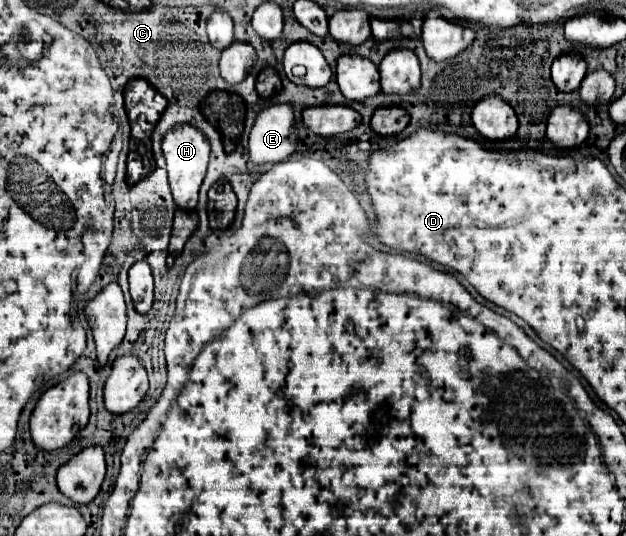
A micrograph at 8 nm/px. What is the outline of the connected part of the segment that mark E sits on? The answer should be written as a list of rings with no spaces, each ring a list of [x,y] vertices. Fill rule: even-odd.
[[[274,104],[264,108],[250,132],[248,156],[256,166],[278,164],[288,160],[296,150],[294,114],[290,104]]]

